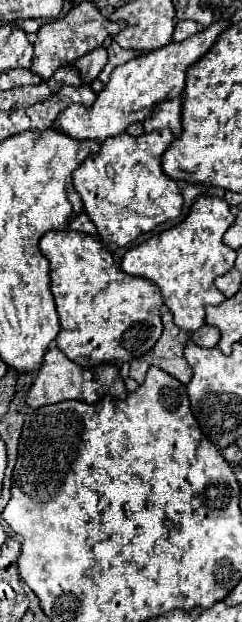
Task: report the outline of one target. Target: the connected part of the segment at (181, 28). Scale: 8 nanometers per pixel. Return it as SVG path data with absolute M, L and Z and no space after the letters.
M179 21L175 25L175 33L173 33L173 41L185 41L189 37L193 37L199 31L195 21Z

